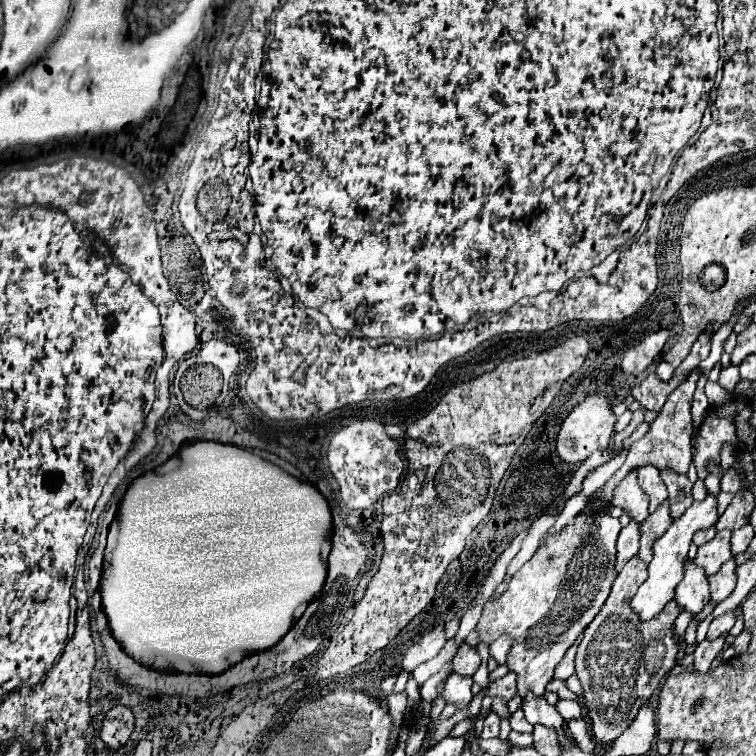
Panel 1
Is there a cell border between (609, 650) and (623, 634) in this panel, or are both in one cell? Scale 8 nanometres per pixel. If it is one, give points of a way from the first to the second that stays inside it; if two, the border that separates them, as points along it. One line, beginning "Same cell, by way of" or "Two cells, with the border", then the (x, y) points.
Same cell, by way of (613, 643)

